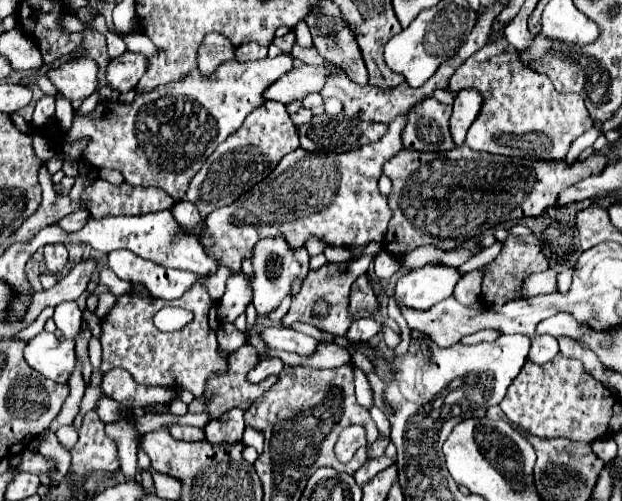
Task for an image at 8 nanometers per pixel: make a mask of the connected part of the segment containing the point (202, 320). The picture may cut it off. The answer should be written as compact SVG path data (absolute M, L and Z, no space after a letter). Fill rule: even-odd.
M197 281L181 299L163 301L151 297L145 285L133 285L133 293L117 297L115 307L101 319L101 345L103 345L103 363L101 369L123 367L127 369L139 385L171 385L175 391L187 389L199 397L205 389L205 381L211 373L225 373L227 363L217 355L217 329L221 321L217 319L219 303L211 299L207 287ZM163 305L179 305L195 313L193 321L187 323L181 331L163 333L153 325L153 315Z

